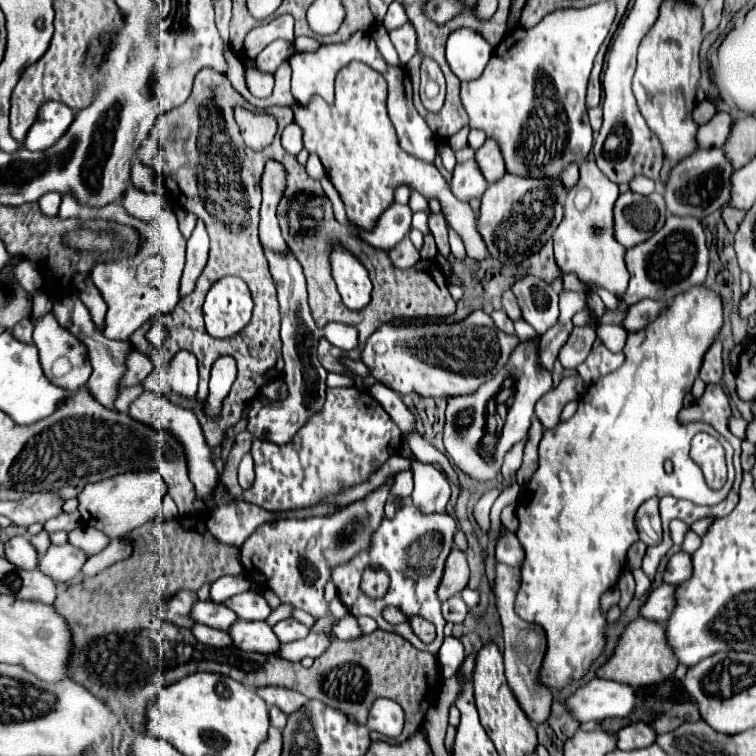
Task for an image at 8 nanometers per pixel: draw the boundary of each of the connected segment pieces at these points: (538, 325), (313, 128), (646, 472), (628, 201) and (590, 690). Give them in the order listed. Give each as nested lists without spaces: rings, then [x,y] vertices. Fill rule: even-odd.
[[[526,276],[512,286],[512,292],[518,298],[524,320],[542,336],[548,328],[556,324],[558,318],[558,294],[550,284]]]
[[[350,62],[336,76],[336,102],[328,106],[322,98],[312,98],[308,106],[292,104],[294,122],[304,130],[304,148],[316,152],[326,168],[326,174],[338,190],[348,220],[356,222],[364,230],[374,228],[376,218],[394,200],[394,188],[406,184],[418,190],[424,198],[436,198],[442,204],[442,214],[450,228],[454,228],[472,260],[486,260],[490,254],[476,230],[476,214],[468,202],[460,202],[444,176],[434,164],[420,162],[404,152],[398,144],[394,126],[386,112],[386,80],[362,62]]]
[[[694,286],[686,294],[676,296],[672,306],[664,310],[650,326],[628,334],[624,364],[616,372],[606,374],[596,384],[588,386],[586,394],[578,402],[576,414],[570,420],[560,422],[556,428],[544,430],[538,448],[540,466],[532,480],[524,486],[516,508],[520,522],[516,536],[526,552],[526,558],[522,564],[522,584],[516,594],[514,610],[522,620],[536,622],[546,630],[548,650],[540,668],[540,682],[544,682],[550,690],[562,690],[572,682],[582,680],[606,648],[608,622],[600,606],[600,598],[618,582],[620,572],[626,566],[626,554],[638,540],[638,532],[634,528],[634,514],[638,506],[652,496],[662,498],[666,494],[690,500],[694,504],[718,504],[732,488],[732,446],[710,424],[694,422],[680,426],[676,418],[686,390],[690,392],[694,378],[698,376],[702,356],[716,340],[720,328],[722,302],[714,292],[704,286]],[[698,432],[714,432],[728,452],[728,482],[722,490],[710,490],[706,486],[700,466],[688,454],[690,440]],[[666,458],[672,458],[672,474],[664,470]]]
[[[620,194],[614,206],[614,226],[616,240],[624,248],[638,246],[648,240],[658,224],[660,212],[654,202],[640,194]]]
[[[594,678],[586,686],[578,688],[570,698],[568,698],[568,710],[570,714],[580,720],[580,722],[590,722],[590,720],[604,720],[604,718],[624,718],[636,708],[636,688],[628,684],[620,684],[614,680],[604,680],[604,678]]]

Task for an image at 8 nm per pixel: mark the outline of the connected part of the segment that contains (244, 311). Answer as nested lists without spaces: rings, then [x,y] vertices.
[[[236,276],[222,278],[210,288],[202,310],[210,336],[222,339],[238,334],[252,316],[252,298],[246,282]]]

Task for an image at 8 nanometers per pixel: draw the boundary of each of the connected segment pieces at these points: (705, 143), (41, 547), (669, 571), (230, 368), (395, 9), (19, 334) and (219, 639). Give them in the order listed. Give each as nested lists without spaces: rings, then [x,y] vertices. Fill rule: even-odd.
[[[718,112],[708,124],[698,128],[698,144],[700,148],[722,148],[732,132],[734,118],[728,112]]]
[[[42,530],[40,534],[36,534],[36,536],[30,536],[30,542],[34,544],[34,548],[40,552],[40,556],[50,548],[50,536],[48,536],[48,532],[46,530]]]
[[[678,552],[670,558],[668,568],[664,572],[664,582],[668,584],[680,584],[684,580],[688,580],[692,574],[692,556]]]
[[[222,356],[214,362],[212,366],[212,376],[210,376],[210,394],[208,394],[208,406],[206,412],[210,416],[218,416],[220,414],[220,406],[222,406],[222,398],[228,396],[228,390],[232,388],[236,380],[236,362],[230,356]]]
[[[392,2],[392,4],[388,6],[386,18],[382,20],[382,26],[390,32],[390,30],[396,30],[396,28],[400,28],[400,26],[404,26],[404,24],[408,24],[408,16],[406,16],[404,8],[402,8],[398,2]]]
[[[24,320],[16,326],[16,330],[12,330],[12,334],[16,336],[16,340],[22,340],[22,342],[28,342],[32,344],[32,322],[30,320]]]
[[[198,624],[192,628],[192,634],[196,636],[196,640],[208,644],[208,646],[214,646],[214,648],[226,648],[232,644],[232,638],[228,632],[222,632],[222,630],[216,630],[216,628],[208,628],[204,624]]]

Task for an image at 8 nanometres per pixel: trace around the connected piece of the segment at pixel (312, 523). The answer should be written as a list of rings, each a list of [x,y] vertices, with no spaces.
[[[388,478],[378,490],[370,492],[364,500],[356,500],[326,518],[278,518],[262,524],[240,548],[244,570],[252,580],[264,582],[270,590],[274,590],[282,602],[290,602],[294,608],[302,608],[316,618],[326,616],[328,604],[322,596],[324,584],[330,580],[330,572],[336,564],[350,560],[356,552],[366,548],[364,536],[368,536],[370,544],[370,534],[380,526],[384,516],[390,484],[392,478]]]

